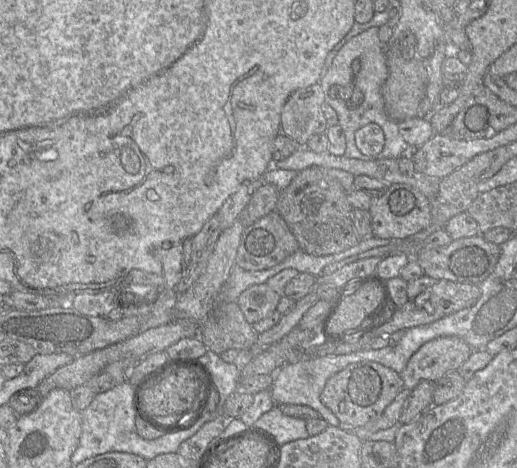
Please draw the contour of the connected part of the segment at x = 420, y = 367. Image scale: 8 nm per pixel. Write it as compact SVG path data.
M455 336L438 337L424 343L400 373L403 388L411 391L422 381L437 381L446 373L458 370L472 352L464 340Z

